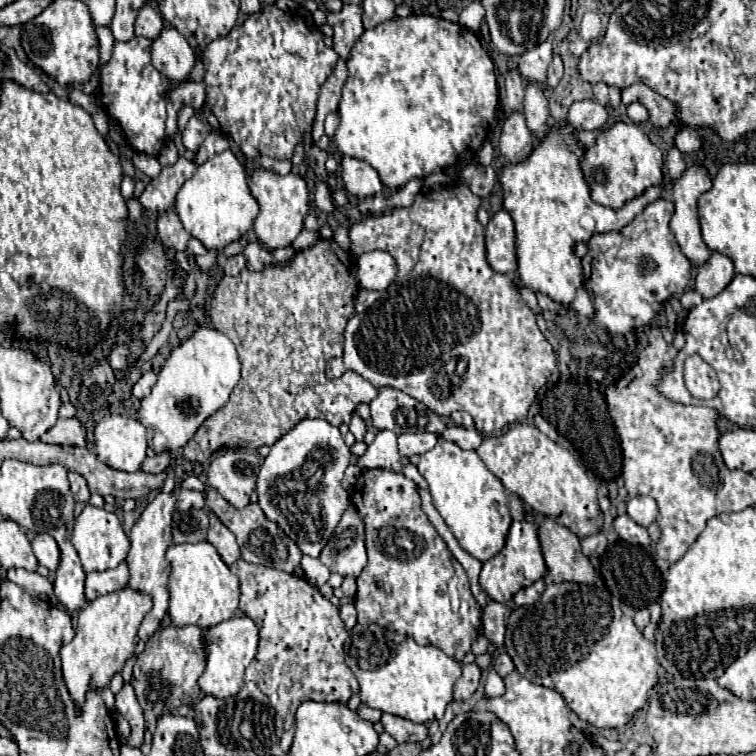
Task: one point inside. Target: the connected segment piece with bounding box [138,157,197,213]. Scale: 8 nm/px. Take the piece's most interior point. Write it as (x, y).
(160, 193)

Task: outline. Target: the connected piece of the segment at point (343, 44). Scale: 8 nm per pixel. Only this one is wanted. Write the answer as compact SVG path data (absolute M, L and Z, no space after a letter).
M343 5L339 13L333 11L325 13L327 13L327 23L333 27L333 49L341 59L347 59L353 43L359 41L359 37L365 31L361 21L363 9L361 5Z

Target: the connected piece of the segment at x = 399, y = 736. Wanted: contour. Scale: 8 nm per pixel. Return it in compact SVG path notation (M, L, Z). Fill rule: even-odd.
M383 713L381 723L385 727L385 731L395 737L397 743L407 743L407 741L423 741L427 737L427 727L425 725L417 725L411 723L403 717L391 715L391 713Z

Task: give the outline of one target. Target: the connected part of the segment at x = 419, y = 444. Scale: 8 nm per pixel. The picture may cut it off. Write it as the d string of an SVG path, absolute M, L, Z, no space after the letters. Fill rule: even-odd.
M403 433L399 435L399 453L403 457L411 457L411 455L423 455L429 449L435 447L437 443L437 435L433 433Z

